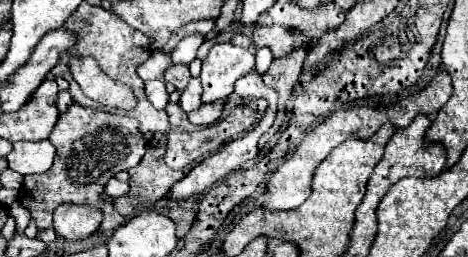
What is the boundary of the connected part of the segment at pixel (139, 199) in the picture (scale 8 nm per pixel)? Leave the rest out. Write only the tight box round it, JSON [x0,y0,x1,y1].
[110,133,188,217]

